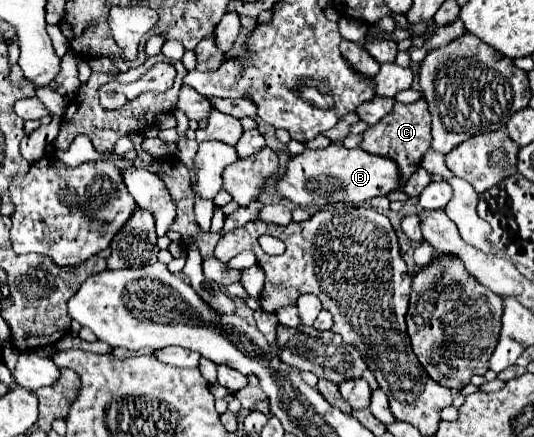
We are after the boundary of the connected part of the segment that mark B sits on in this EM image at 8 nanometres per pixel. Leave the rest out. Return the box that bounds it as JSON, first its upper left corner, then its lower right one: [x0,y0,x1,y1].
[274,142,400,208]

